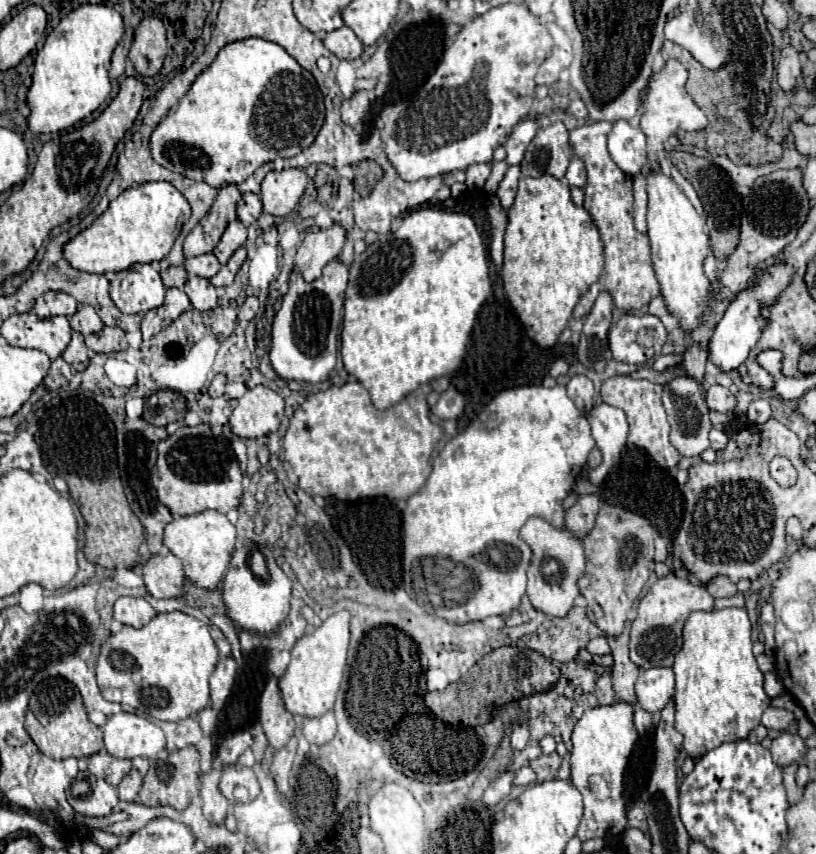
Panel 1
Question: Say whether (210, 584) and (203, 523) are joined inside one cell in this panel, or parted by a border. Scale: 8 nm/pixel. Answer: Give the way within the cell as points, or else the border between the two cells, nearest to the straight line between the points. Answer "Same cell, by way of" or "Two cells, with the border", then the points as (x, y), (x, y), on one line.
Same cell, by way of (196, 569)

